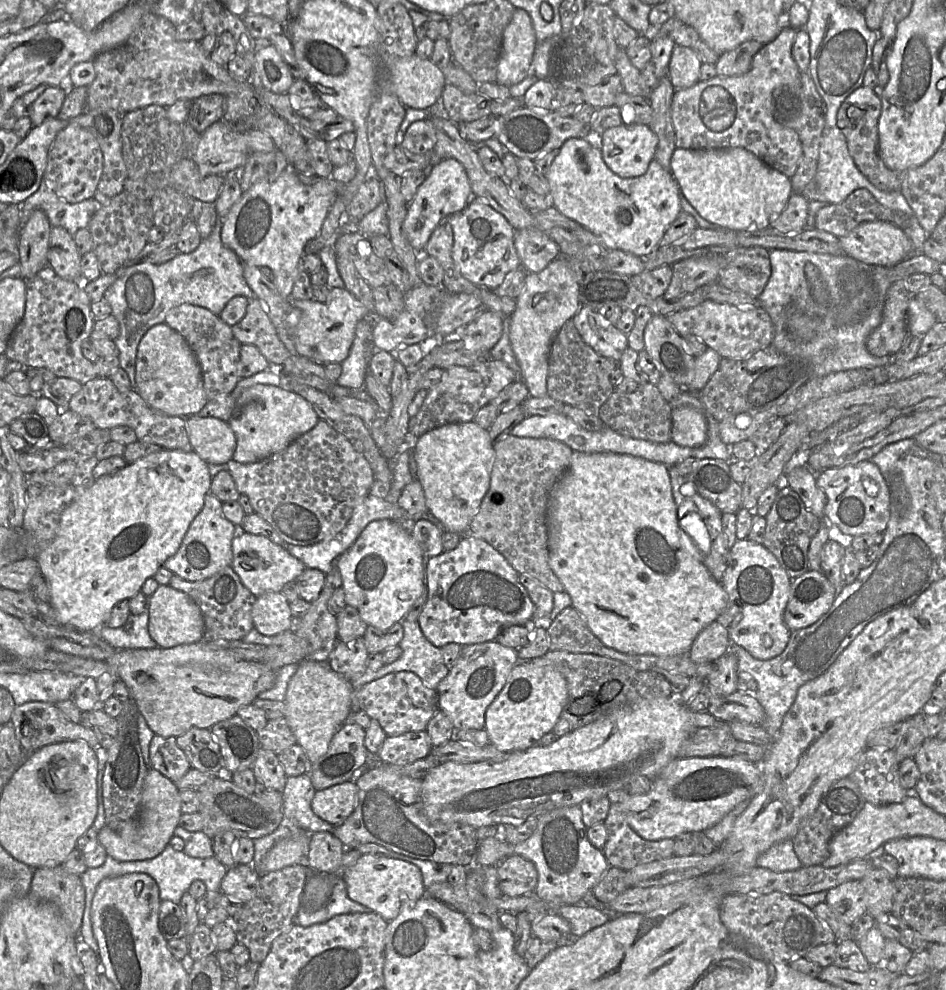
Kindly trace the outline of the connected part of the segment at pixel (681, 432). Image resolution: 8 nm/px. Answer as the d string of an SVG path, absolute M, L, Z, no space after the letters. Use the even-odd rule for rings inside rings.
M693 407L672 409L671 440L685 447L700 447L707 440L707 420Z

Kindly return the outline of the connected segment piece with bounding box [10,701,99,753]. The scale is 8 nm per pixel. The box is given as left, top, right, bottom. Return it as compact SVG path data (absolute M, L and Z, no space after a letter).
M31 701L16 705L10 723L14 726L15 735L22 749L27 753L31 753L45 745L63 741L83 740L94 749L99 745L97 736L91 728L72 722L52 703Z

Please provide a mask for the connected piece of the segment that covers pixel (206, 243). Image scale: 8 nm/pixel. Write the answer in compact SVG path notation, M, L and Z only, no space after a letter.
M217 214L216 224L211 234L202 240L197 249L189 254L180 253L174 259L163 264L153 264L148 261L122 268L115 272L117 280L105 291L104 298L110 304L112 315L117 319L120 333L114 340L118 348L120 367L127 373L131 387L136 391L135 363L137 348L145 333L154 325L164 323L167 313L181 304L192 304L208 309L219 316L226 304L236 296L246 297L248 300L254 298L254 292L248 286L243 274L243 262L236 253L226 247L221 241L221 229L223 218Z

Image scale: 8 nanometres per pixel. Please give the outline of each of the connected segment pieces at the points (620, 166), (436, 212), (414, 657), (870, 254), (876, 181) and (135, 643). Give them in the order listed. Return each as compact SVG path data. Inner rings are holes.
M622 123L620 126L615 126L605 130L599 138L595 138L594 140L599 143L603 160L608 168L622 178L633 178L645 174L650 162L654 159L658 145L658 137L655 132L650 126L643 124L626 125Z
M446 158L434 165L408 204L403 231L413 249L424 250L433 231L448 216L461 212L472 195L470 182L464 166L454 158Z
M403 621L404 634L399 644L403 653L394 662L385 664L376 671L366 670L356 679L348 679L353 689L377 680L389 673L410 671L424 684L436 691L439 683L450 672L444 664L442 650L433 645L423 634L418 621Z
M863 222L839 242L844 255L867 265L893 267L913 254L904 230L889 222Z
M864 85L852 92L837 111L837 126L845 136L848 151L859 171L876 188L882 191L900 191L904 171L894 171L885 166L879 155L878 120L881 113L878 86L874 89Z
M146 596L146 603L144 611L141 614L130 614L126 623L118 628L108 626L101 626L99 630L93 632L103 641L107 642L115 649L148 649L158 647L157 643L152 639L148 632L149 621L149 597Z

